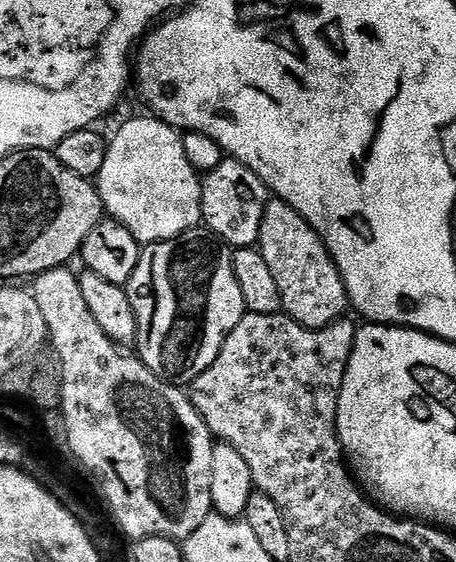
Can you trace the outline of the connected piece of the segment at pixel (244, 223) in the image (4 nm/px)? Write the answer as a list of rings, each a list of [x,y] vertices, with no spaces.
[[[222,159],[215,170],[204,173],[201,181],[201,218],[204,227],[230,249],[252,248],[257,244],[265,205],[270,199],[269,189],[251,169],[238,160]]]

